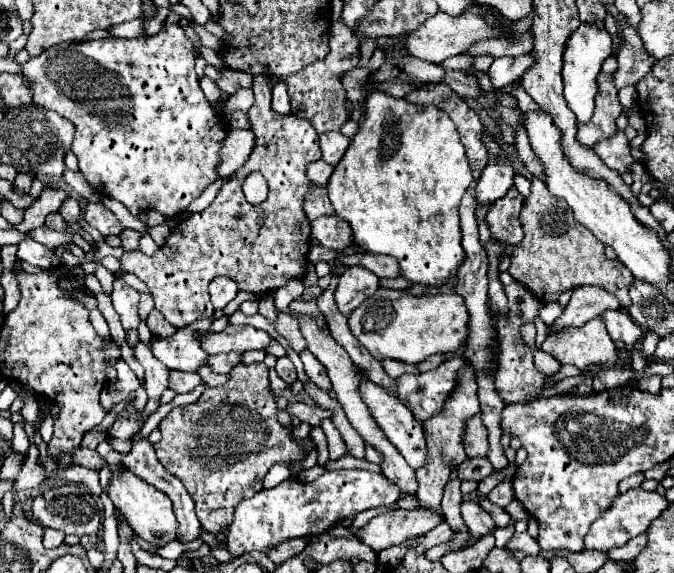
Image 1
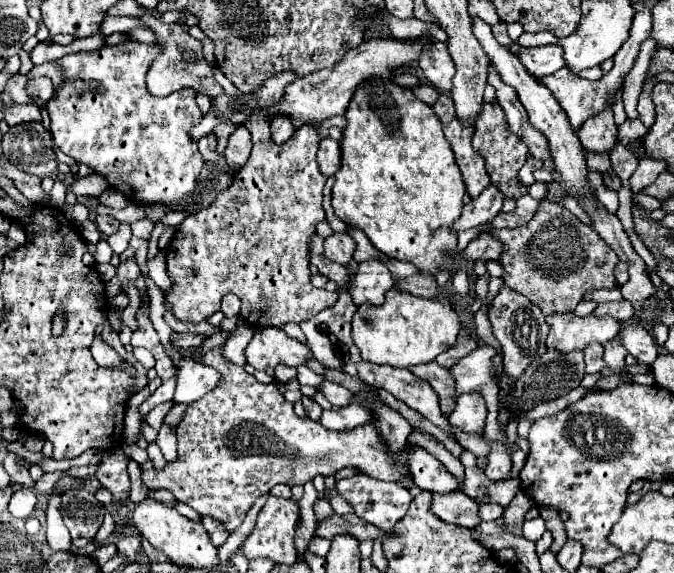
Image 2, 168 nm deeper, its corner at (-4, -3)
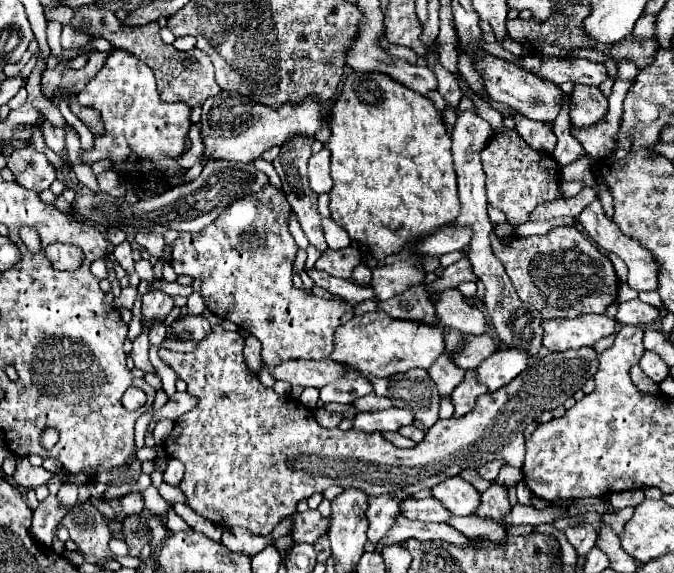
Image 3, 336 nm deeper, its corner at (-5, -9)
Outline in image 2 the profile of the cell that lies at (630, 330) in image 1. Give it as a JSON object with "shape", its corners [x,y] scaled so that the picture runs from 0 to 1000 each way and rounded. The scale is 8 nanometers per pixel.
{"shape":[[[939,562],[921,565],[918,593],[933,618],[939,618],[948,632],[954,632],[960,639],[966,639],[969,628],[975,625],[972,590],[951,565],[939,565]]]}

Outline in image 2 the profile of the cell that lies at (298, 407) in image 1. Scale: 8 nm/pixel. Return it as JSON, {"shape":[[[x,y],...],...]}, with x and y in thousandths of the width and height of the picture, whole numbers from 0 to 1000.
{"shape":[[[518,705],[506,716],[479,716],[473,736],[485,750],[524,750],[527,743],[547,740],[553,733],[553,723],[539,712],[536,705]]]}

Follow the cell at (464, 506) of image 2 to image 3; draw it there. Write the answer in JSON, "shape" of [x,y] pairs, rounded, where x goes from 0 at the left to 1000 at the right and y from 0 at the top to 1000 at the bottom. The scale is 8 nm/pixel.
{"shape":[[[605,869],[596,873],[596,901],[605,908],[626,908],[626,911],[662,911],[668,904],[668,894],[644,869]]]}

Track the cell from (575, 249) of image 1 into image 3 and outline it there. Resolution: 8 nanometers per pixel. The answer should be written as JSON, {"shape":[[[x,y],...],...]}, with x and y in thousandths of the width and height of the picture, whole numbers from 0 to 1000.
{"shape":[[[852,394],[825,398],[807,412],[772,415],[760,426],[748,426],[731,403],[727,417],[733,443],[748,461],[769,517],[789,531],[801,545],[804,558],[896,548],[914,524],[917,485],[908,457]]]}

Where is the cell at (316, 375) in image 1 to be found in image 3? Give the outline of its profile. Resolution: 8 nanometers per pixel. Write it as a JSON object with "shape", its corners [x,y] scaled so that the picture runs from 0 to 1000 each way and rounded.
{"shape":[[[546,688],[546,691],[537,691],[525,702],[525,712],[531,719],[555,719],[555,716],[573,716],[573,712],[582,712],[585,705],[576,698],[576,695],[567,695],[567,691],[558,691],[558,688]]]}

